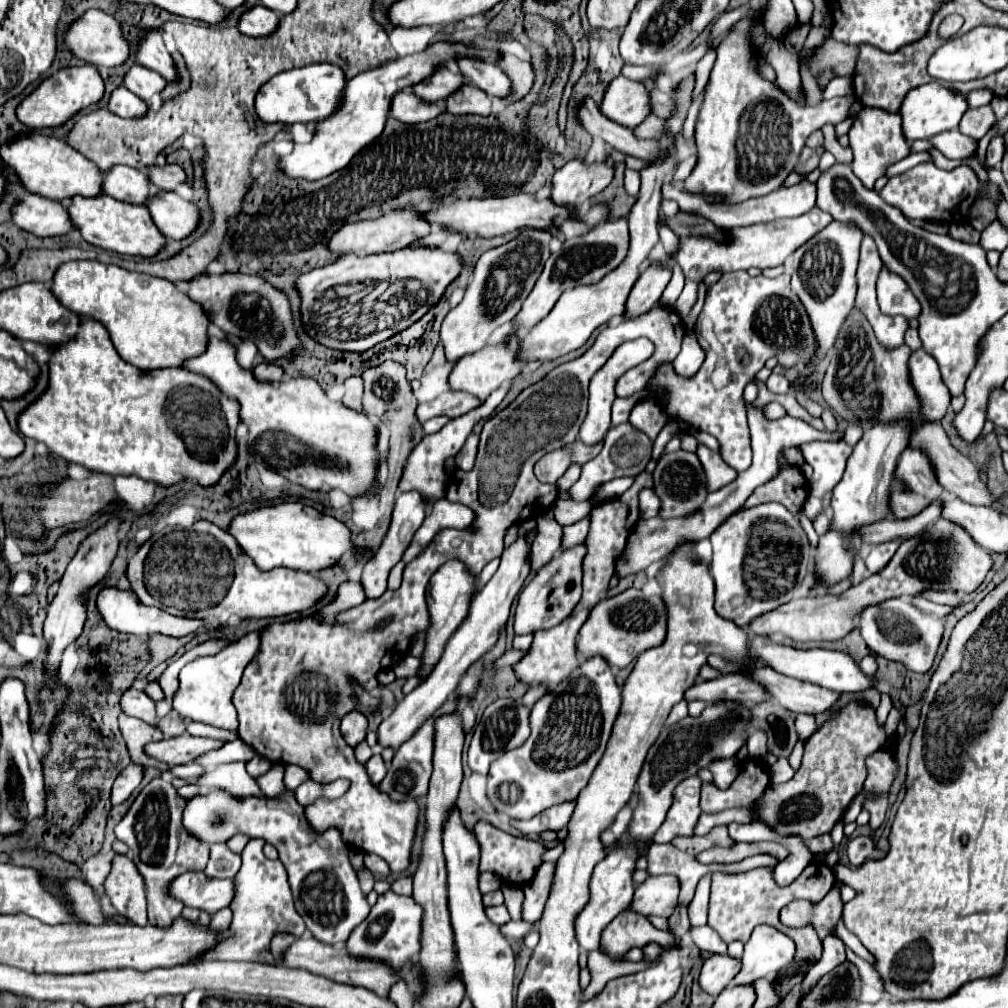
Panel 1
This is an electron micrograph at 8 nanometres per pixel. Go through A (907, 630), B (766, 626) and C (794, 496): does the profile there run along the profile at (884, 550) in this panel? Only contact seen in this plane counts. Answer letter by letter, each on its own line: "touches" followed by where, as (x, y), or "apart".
A: apart
B: touches (889, 560)
C: apart

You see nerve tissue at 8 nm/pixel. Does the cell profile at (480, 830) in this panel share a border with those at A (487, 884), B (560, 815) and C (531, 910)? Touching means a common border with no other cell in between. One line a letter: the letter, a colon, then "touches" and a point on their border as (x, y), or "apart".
A: touches (494, 873)
B: touches (526, 835)
C: touches (533, 876)

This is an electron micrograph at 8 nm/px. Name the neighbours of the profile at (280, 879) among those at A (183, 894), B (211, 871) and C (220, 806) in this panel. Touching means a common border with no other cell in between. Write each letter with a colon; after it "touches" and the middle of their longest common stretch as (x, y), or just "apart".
A: touches (233, 892)
B: touches (239, 866)
C: touches (292, 894)

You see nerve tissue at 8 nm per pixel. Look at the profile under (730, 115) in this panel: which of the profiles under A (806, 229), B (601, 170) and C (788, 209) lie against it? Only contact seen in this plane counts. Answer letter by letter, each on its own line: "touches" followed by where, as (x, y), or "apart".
A: apart
B: apart
C: touches (750, 198)

